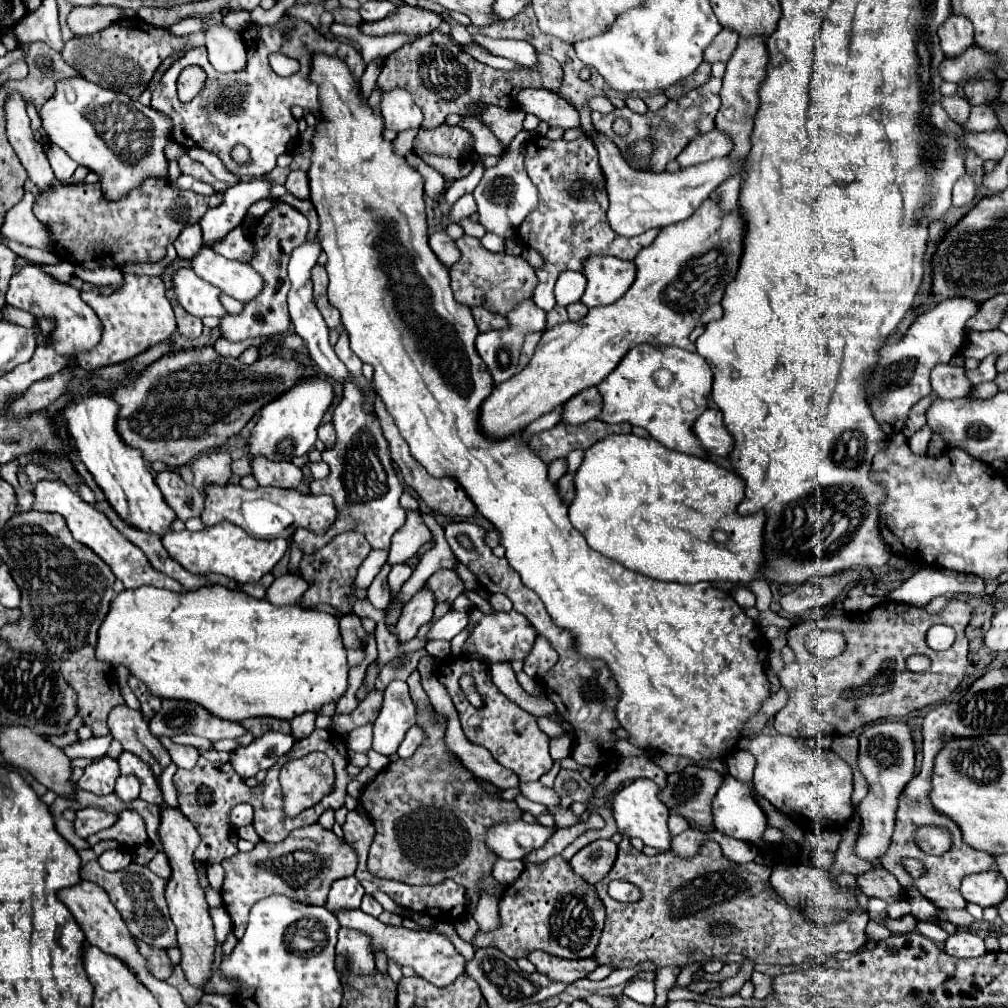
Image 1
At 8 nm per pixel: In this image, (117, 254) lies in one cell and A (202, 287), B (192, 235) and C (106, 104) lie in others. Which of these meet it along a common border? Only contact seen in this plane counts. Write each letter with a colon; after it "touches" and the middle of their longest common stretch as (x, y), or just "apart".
A: apart
B: touches (183, 229)
C: touches (130, 190)

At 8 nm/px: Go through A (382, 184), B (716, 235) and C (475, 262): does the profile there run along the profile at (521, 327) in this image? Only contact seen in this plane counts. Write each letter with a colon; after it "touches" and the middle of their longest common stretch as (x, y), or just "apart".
A: touches (483, 359)
B: touches (505, 381)
C: touches (515, 304)

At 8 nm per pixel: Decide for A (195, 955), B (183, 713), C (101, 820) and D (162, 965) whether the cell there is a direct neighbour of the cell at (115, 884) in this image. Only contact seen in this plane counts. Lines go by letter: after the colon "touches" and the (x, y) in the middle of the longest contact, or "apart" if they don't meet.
A: touches (169, 913)
B: apart
C: apart
D: touches (156, 947)

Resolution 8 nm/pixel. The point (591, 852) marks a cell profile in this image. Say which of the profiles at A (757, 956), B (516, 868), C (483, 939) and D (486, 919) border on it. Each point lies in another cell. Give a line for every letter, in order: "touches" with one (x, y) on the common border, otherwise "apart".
A: touches (611, 867)
B: apart
C: touches (579, 874)
D: apart

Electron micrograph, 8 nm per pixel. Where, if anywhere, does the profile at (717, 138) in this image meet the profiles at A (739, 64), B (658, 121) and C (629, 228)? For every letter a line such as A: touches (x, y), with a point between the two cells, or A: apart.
A: touches (730, 137)
B: touches (691, 140)
C: touches (705, 161)

